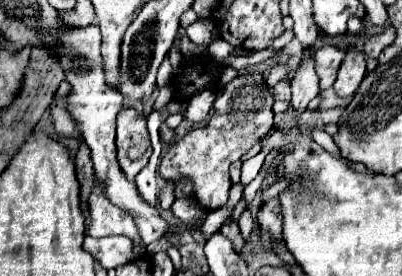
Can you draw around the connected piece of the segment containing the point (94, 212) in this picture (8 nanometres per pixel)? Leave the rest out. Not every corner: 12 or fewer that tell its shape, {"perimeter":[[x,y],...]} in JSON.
{"perimeter":[[101,186],[91,194],[89,236],[123,234],[135,242],[143,256],[133,218],[113,206]]}

